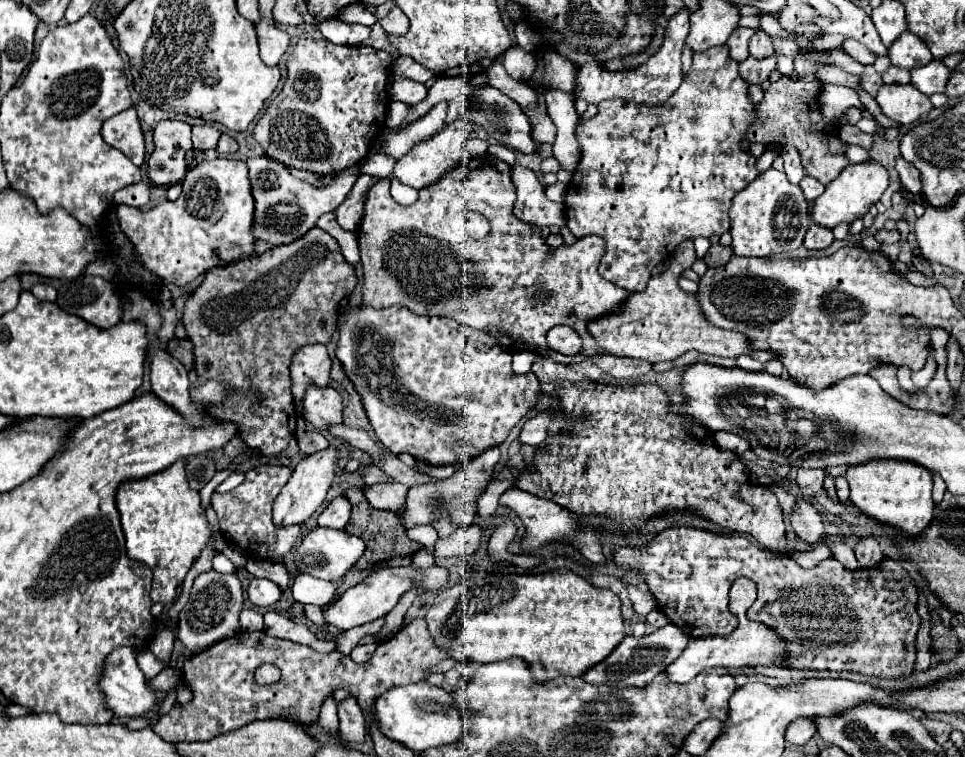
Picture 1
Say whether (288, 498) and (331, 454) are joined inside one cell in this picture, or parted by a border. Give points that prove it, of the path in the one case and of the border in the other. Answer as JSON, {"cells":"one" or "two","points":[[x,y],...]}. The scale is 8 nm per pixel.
{"cells":"one","points":[[286,494]]}

